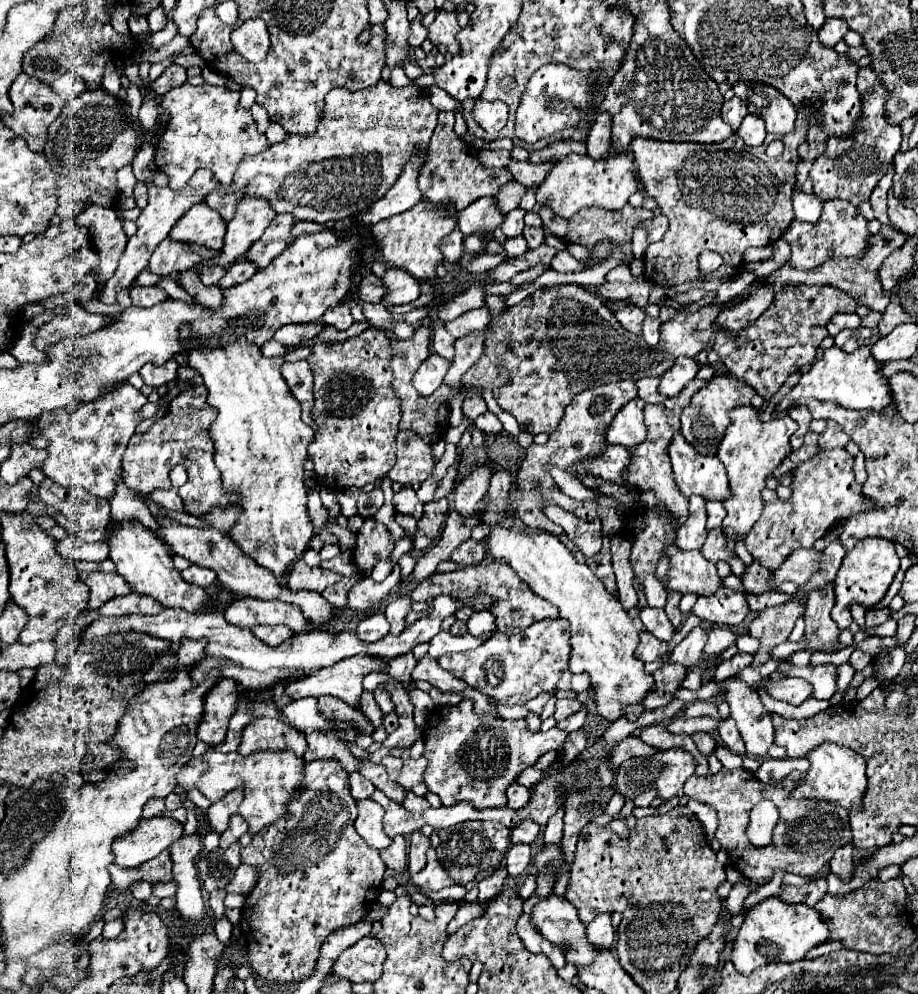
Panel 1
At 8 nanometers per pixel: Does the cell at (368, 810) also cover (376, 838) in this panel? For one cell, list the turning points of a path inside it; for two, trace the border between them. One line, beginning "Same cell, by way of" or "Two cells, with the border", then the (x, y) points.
Same cell, by way of (375, 824)

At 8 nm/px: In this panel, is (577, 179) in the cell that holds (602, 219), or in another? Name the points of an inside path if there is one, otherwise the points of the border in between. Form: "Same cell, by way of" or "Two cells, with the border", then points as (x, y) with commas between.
Two cells, with the border (543, 207), (552, 208), (553, 212), (556, 212), (559, 216), (569, 219), (585, 208), (597, 207), (613, 211), (624, 208), (628, 203)

